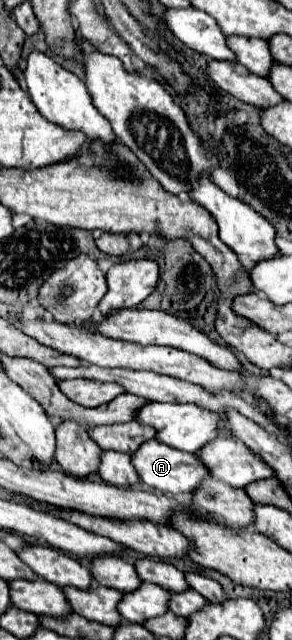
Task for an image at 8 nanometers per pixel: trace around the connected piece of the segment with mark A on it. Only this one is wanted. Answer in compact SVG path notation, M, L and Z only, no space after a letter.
M156 440L144 442L132 454L132 462L136 464L136 470L138 470L138 476L142 478L142 482L146 482L150 488L158 488L162 492L168 492L176 500L187 505L192 504L193 493L200 488L202 480L206 476L210 476L208 468L204 466L204 462L198 456L194 456L190 452L176 450L176 448L166 446L166 444L160 444Z

